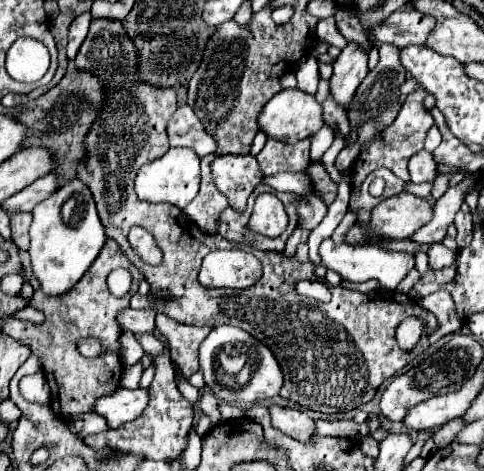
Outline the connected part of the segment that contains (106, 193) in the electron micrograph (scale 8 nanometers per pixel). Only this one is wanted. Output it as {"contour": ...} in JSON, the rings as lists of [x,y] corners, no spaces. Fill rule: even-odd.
{"contour":[[[93,19],[89,35],[81,45],[75,65],[107,79],[113,85],[113,95],[107,97],[107,107],[99,121],[93,123],[85,143],[87,159],[79,165],[77,177],[91,189],[97,203],[99,217],[107,229],[107,237],[115,239],[127,259],[145,275],[151,293],[171,297],[161,305],[161,313],[179,323],[197,327],[235,325],[245,329],[257,341],[267,345],[283,371],[285,383],[281,389],[283,399],[291,399],[307,409],[319,413],[343,413],[357,409],[373,399],[379,385],[399,373],[417,355],[429,347],[427,339],[437,331],[433,313],[419,307],[409,295],[399,291],[377,289],[373,293],[355,293],[341,285],[327,287],[333,293],[329,303],[305,299],[295,291],[301,279],[311,277],[311,263],[299,263],[281,253],[265,253],[247,243],[231,243],[221,235],[207,235],[169,203],[139,201],[133,191],[133,179],[139,167],[147,161],[159,159],[169,151],[167,121],[175,113],[175,89],[155,89],[135,79],[137,53],[133,41],[127,37],[121,21]],[[141,225],[157,239],[163,251],[163,263],[151,267],[143,263],[129,247],[129,227]],[[241,249],[253,253],[263,265],[263,277],[247,289],[211,289],[197,281],[201,261],[207,253],[216,250]],[[405,317],[423,317],[427,321],[419,345],[411,353],[403,353],[395,341],[395,329]]]}

